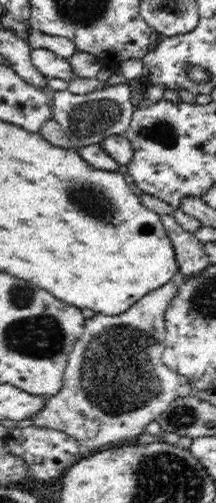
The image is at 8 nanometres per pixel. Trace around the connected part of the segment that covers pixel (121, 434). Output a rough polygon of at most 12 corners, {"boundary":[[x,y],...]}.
{"boundary":[[176,282],[96,314],[32,424],[94,450],[193,394],[160,358]]}

